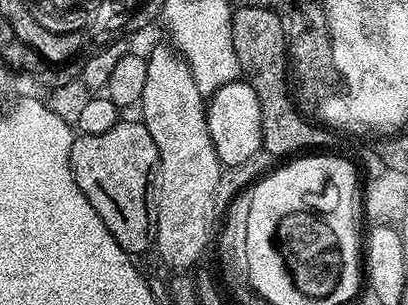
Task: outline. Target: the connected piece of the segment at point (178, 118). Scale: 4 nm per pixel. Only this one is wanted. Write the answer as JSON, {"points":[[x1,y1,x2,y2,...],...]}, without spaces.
{"points":[[167,45,156,48,148,55,146,68,148,77,145,78,144,93,140,100,142,107,141,122,144,123,152,141,156,142,158,165,156,168,156,233,154,242,156,252,167,263,170,269,182,269,182,245,199,251,205,256,208,245,212,243,216,226,213,223,212,207,216,197,216,181,220,181,223,171,221,161,218,159,215,146,212,145,211,135,208,133,205,114,204,96,192,77,191,69,185,59]]}

